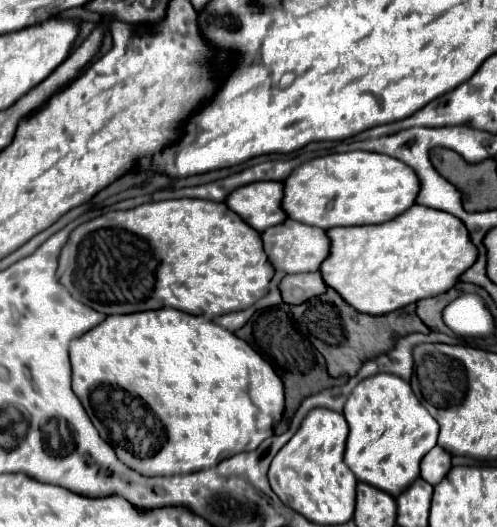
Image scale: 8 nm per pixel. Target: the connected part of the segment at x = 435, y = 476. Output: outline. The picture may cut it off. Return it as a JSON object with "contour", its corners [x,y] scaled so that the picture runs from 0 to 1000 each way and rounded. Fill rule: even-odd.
{"contour":[[[879,844],[847,875],[847,909],[863,913],[867,920],[879,920],[899,901],[903,890],[907,890],[907,863]]]}

